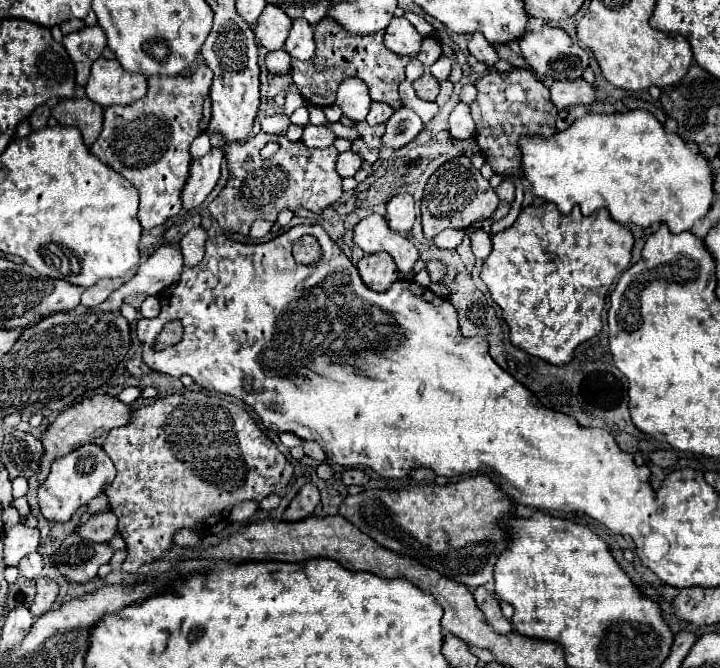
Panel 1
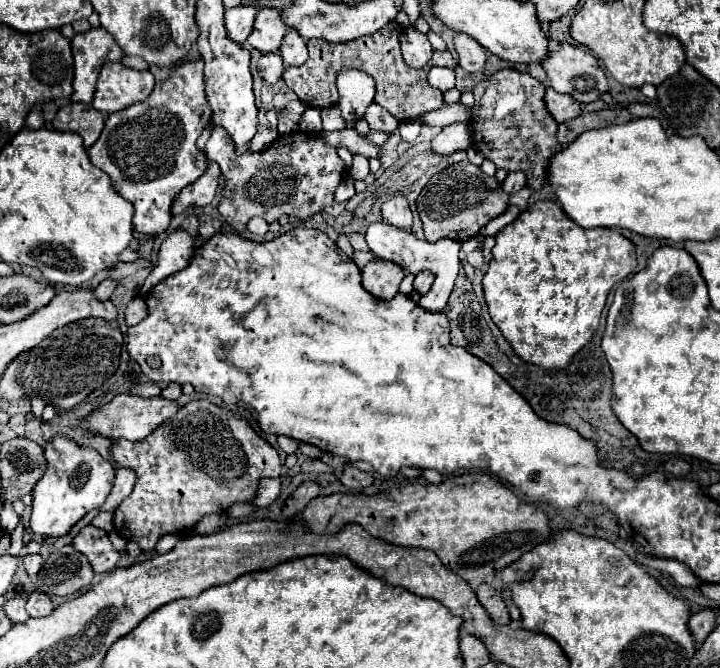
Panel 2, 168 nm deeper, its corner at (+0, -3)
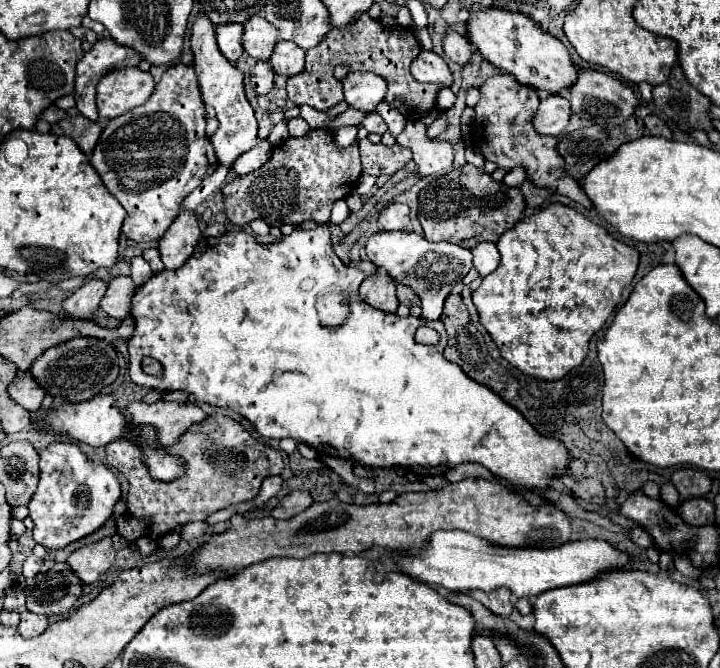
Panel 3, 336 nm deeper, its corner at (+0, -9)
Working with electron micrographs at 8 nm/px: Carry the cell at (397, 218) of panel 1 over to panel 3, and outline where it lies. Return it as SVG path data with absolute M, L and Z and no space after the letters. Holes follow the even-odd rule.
M391 203L381 215L379 225L385 231L409 229L409 207L405 203Z

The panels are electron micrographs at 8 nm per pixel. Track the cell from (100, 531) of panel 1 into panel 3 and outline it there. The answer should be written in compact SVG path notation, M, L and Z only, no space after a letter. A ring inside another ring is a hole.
M101 539L95 545L71 553L67 565L73 569L81 583L95 583L103 573L109 571L109 567L115 565L115 551L111 539Z

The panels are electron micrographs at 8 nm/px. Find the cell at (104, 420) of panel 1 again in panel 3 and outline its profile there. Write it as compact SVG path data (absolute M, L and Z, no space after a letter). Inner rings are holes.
M129 403L127 417L133 423L149 423L159 431L159 441L169 447L181 439L181 435L195 423L205 421L205 411L195 403Z

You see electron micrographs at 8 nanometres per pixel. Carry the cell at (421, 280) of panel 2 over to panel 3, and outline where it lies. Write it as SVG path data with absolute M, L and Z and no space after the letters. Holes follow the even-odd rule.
M397 285L397 297L399 297L399 303L407 305L407 307L413 307L413 305L419 305L419 297L415 295L413 289L409 289L407 285Z

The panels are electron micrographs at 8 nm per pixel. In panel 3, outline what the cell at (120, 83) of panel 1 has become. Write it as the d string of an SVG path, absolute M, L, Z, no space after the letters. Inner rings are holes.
M139 67L109 71L97 85L99 119L111 121L125 111L143 105L153 93L153 87L151 73L145 73Z

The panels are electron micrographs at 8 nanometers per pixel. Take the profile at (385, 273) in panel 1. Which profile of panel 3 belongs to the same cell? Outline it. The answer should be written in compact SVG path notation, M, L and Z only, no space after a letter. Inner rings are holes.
M375 273L375 275L367 277L361 283L359 295L367 305L371 305L379 311L385 311L385 313L395 313L399 307L399 301L395 295L395 283L389 281L389 277L385 273Z

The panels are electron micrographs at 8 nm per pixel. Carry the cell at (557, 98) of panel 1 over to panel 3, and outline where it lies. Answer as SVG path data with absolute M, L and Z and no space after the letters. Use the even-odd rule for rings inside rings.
M549 95L541 101L533 117L533 129L541 135L557 137L567 127L569 117L571 117L569 101L561 95Z

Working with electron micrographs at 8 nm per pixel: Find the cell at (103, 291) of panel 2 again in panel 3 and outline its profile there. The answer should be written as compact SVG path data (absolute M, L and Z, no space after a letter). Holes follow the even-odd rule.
M121 275L111 279L107 293L101 299L101 309L115 319L125 319L129 315L133 291L135 291L135 283L129 277Z

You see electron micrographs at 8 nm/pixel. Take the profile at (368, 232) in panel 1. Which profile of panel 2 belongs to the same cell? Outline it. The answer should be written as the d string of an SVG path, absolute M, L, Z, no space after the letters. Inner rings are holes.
M371 223L367 233L365 233L365 241L367 241L367 245L369 245L369 249L373 251L375 257L393 261L399 267L403 267L407 273L417 275L423 269L429 269L431 273L435 273L435 277L437 277L435 285L443 285L443 293L427 293L427 295L421 297L419 303L427 311L443 311L445 309L445 305L449 301L449 295L453 291L453 283L455 283L457 273L459 273L459 249L461 249L461 245L457 241L439 239L435 243L429 243L429 241L417 239L413 233L397 229L389 223Z

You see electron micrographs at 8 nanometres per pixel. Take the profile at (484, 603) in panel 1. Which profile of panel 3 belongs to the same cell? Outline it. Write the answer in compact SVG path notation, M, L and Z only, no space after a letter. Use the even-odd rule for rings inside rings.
M497 589L497 593L481 593L473 591L469 593L473 599L481 601L493 615L499 617L509 617L513 613L513 603L511 603L511 593L509 589Z

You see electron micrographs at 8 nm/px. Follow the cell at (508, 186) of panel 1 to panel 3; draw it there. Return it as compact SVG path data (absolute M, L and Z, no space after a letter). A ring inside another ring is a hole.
M513 167L503 179L503 183L509 187L519 187L523 181L525 181L525 169L523 167Z

